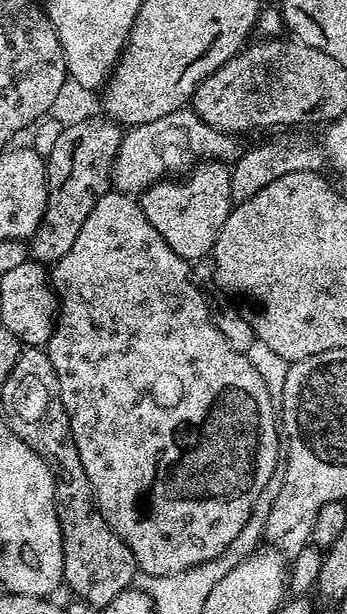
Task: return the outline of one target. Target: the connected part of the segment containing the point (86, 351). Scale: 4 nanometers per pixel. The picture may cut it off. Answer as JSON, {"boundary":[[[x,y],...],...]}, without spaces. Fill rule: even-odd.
{"boundary":[[[119,192],[103,194],[94,208],[90,208],[90,216],[86,216],[70,252],[66,252],[66,256],[51,267],[50,277],[58,299],[58,313],[56,330],[46,347],[48,359],[50,364],[54,364],[54,372],[58,376],[60,399],[68,417],[68,427],[78,448],[82,468],[86,468],[86,480],[90,480],[97,510],[113,532],[128,545],[137,567],[143,573],[145,570],[153,574],[153,579],[168,578],[214,560],[242,532],[250,520],[252,505],[281,461],[282,434],[278,429],[278,410],[274,405],[273,391],[266,388],[266,380],[258,376],[258,368],[250,364],[247,353],[232,350],[226,336],[214,328],[208,301],[192,278],[189,259],[178,256],[178,252],[174,252],[174,248],[158,236],[158,228],[146,220],[146,212],[142,212],[139,201],[133,195]]]}

